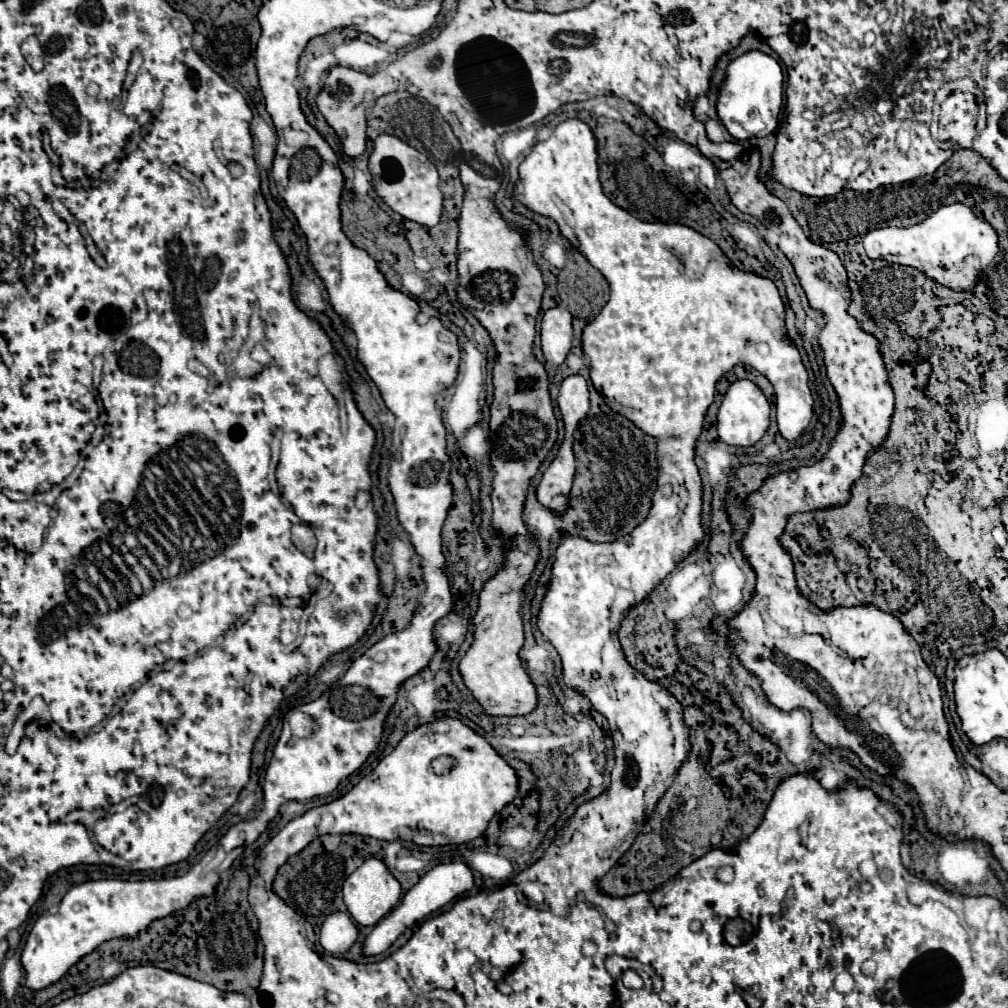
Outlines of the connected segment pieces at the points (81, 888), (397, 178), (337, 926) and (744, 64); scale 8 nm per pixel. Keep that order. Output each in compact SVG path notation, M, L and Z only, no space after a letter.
M195 864L187 874L163 880L97 880L73 886L61 900L59 912L41 916L25 942L21 962L25 968L25 984L31 990L43 990L55 982L83 956L91 954L99 944L121 938L137 936L153 920L165 918L177 910L185 910L193 900L213 896L219 884L219 872L203 864Z
M381 134L375 138L375 148L369 156L369 170L373 174L375 192L391 210L423 226L435 226L439 222L443 212L443 192L439 188L441 178L425 154L393 134Z
M333 912L321 926L319 944L331 954L345 954L359 938L359 930L349 914Z
M751 50L729 64L727 78L719 90L717 114L735 140L749 140L771 134L779 124L781 104L783 104L783 72L775 58Z

